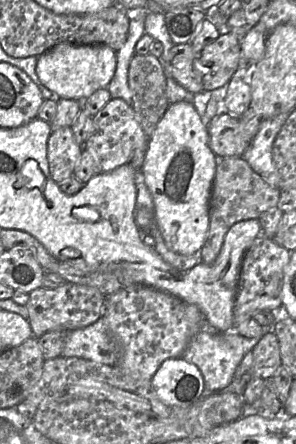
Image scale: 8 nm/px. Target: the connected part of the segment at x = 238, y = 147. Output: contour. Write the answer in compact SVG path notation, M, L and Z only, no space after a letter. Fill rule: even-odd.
M228 112L216 115L207 128L209 147L218 158L241 157L250 144L243 138L240 117Z

